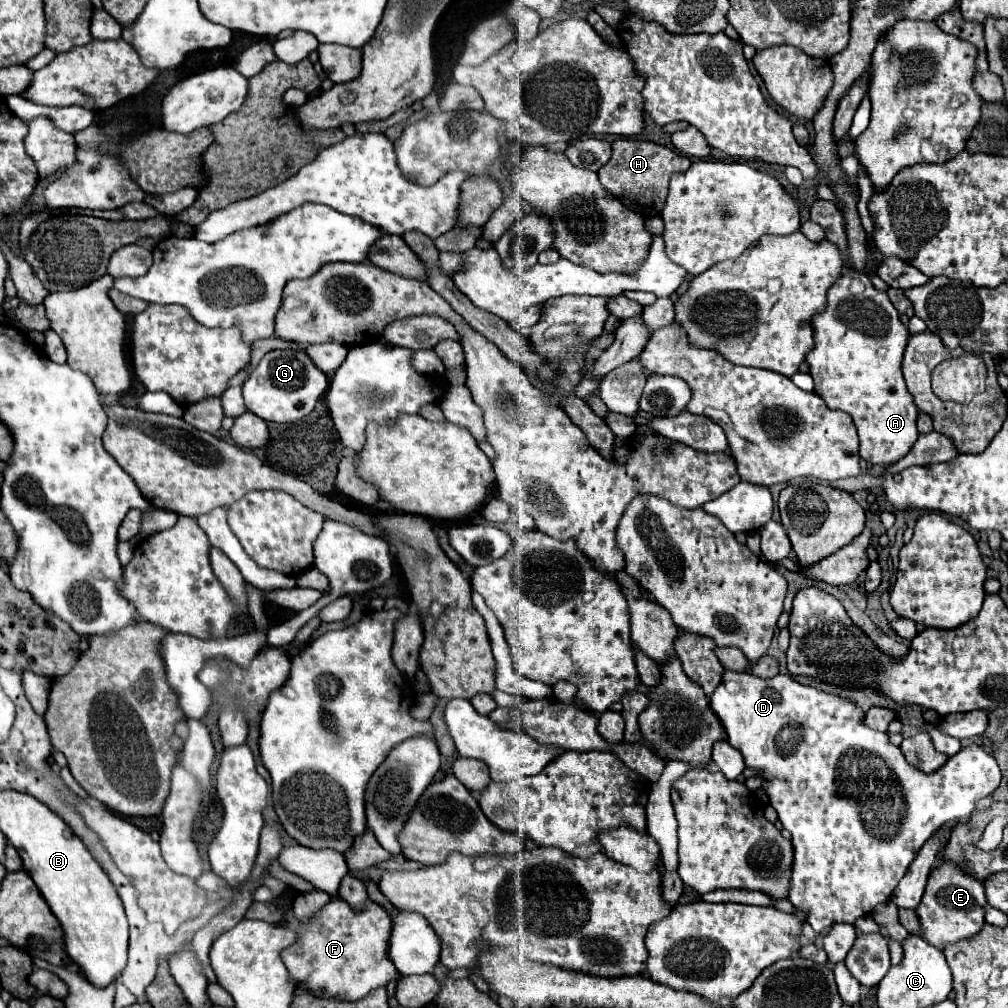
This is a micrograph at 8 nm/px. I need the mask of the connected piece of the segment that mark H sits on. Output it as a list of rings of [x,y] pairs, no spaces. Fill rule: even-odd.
[[[620,138],[612,142],[612,156],[598,170],[598,176],[602,186],[620,202],[624,202],[628,208],[640,212],[642,216],[654,216],[662,212],[662,206],[666,202],[670,174],[684,172],[688,166],[690,166],[690,158],[672,148],[644,140]]]

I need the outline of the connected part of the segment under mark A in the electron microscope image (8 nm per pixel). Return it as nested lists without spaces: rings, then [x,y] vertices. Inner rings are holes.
[[[846,262],[842,276],[828,290],[828,302],[822,312],[812,318],[814,326],[814,348],[806,354],[810,366],[810,376],[814,380],[814,390],[824,398],[826,406],[832,410],[842,410],[852,416],[854,426],[860,436],[860,456],[868,464],[894,464],[904,458],[914,442],[918,440],[916,418],[918,408],[904,384],[902,376],[902,354],[908,342],[908,328],[900,322],[898,310],[892,306],[884,290],[874,288],[866,272],[854,272]]]

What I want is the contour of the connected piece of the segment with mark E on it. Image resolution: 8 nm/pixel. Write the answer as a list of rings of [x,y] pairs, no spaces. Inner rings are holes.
[[[942,862],[930,872],[926,892],[922,896],[920,906],[916,908],[922,924],[922,938],[928,944],[934,944],[936,948],[944,948],[950,942],[974,936],[984,926],[984,908],[986,908],[984,884],[962,872],[958,864]]]

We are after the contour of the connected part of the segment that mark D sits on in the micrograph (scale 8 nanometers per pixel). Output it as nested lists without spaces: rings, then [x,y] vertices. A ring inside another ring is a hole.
[[[724,670],[724,676],[722,676],[722,682],[720,686],[714,690],[714,694],[710,696],[710,708],[714,710],[714,714],[718,716],[718,720],[722,722],[724,726],[724,732],[728,736],[728,742],[738,748],[744,756],[744,762],[746,766],[750,768],[762,768],[764,772],[764,778],[768,780],[768,786],[766,786],[766,792],[770,796],[770,804],[774,806],[774,810],[778,812],[778,820],[782,822],[782,826],[792,834],[792,846],[794,846],[794,864],[792,864],[792,876],[790,876],[790,890],[788,890],[788,900],[808,912],[808,924],[814,928],[816,934],[820,934],[824,928],[830,928],[834,922],[848,922],[848,924],[854,924],[856,918],[860,916],[866,916],[872,912],[874,906],[882,904],[882,902],[888,902],[894,888],[898,886],[900,878],[904,876],[904,872],[908,870],[910,862],[916,858],[918,850],[922,848],[922,844],[944,824],[948,822],[958,822],[958,820],[968,820],[970,812],[974,812],[976,808],[976,802],[990,796],[998,784],[1000,784],[1000,770],[998,770],[998,764],[994,760],[994,756],[990,756],[982,746],[978,744],[970,744],[966,748],[960,750],[960,754],[952,756],[940,770],[932,772],[932,774],[924,774],[916,768],[912,768],[904,756],[900,754],[900,748],[890,744],[888,740],[888,734],[884,732],[876,732],[876,730],[870,730],[868,726],[864,726],[862,722],[862,716],[864,712],[854,706],[852,702],[848,700],[842,700],[838,696],[832,696],[832,694],[826,694],[826,692],[818,692],[816,688],[810,688],[810,686],[802,686],[798,684],[794,678],[790,678],[788,674],[784,676],[774,676],[774,678],[758,678],[758,676],[752,676],[750,672],[732,672],[732,670]]]

